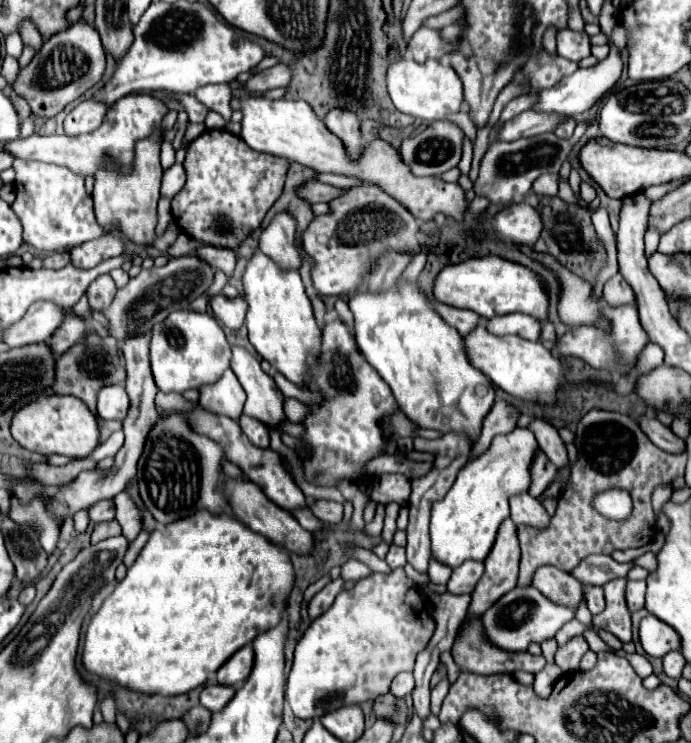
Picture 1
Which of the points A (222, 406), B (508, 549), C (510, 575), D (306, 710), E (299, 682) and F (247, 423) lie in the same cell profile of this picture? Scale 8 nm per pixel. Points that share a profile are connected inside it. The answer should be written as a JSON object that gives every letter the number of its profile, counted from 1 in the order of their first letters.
{"A":1,"B":2,"C":2,"D":3,"E":3,"F":4}

